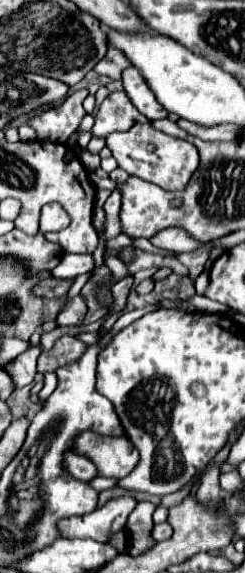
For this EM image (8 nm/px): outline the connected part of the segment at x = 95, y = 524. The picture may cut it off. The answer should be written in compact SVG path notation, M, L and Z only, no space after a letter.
M130 495L110 499L92 513L62 519L62 523L58 523L58 535L66 539L94 539L98 543L110 543L110 535L124 529L134 507L136 501Z

